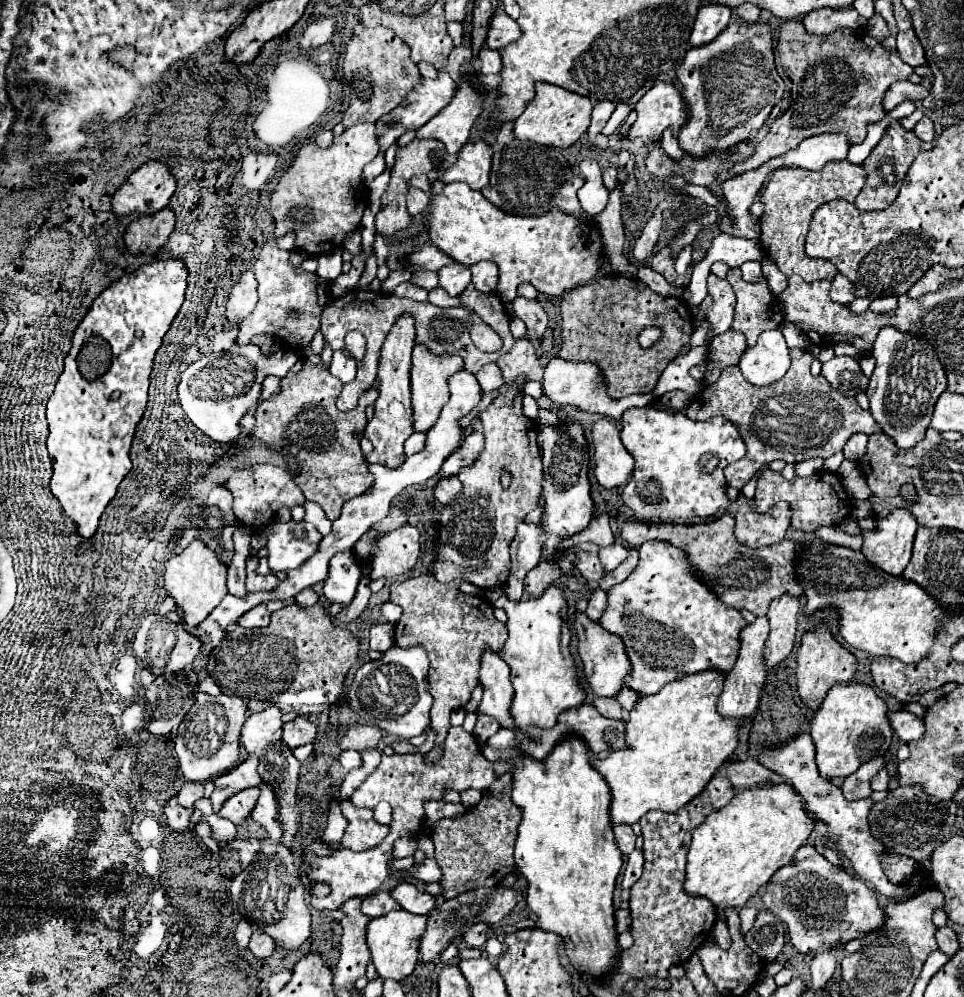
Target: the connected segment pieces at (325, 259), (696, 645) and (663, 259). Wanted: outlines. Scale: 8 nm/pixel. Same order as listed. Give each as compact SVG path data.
M341 249L337 251L329 251L325 255L319 255L319 267L317 267L317 275L331 279L341 275Z
M645 541L639 547L639 563L633 573L607 593L607 611L599 619L601 627L623 637L625 651L633 665L633 673L627 685L641 695L653 695L671 681L677 681L689 673L705 669L719 669L727 673L737 659L739 633L747 625L739 609L729 607L717 599L717 595L701 581L697 569L689 563L689 555L669 541Z
M661 249L659 253L653 255L653 259L651 259L651 269L657 271L657 273L661 273L661 275L663 275L671 285L675 285L675 287L687 287L687 285L689 285L689 273L687 273L687 277L677 275L677 271L675 271L675 267L673 267L673 257L671 257L669 249Z

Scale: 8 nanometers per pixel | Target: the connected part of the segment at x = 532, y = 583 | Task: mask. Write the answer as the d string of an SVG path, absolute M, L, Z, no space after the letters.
M541 561L539 567L525 577L525 593L531 597L539 597L555 577L557 571L553 569L553 565L549 561Z

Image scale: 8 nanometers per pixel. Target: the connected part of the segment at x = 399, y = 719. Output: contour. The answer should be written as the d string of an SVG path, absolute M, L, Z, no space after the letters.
M393 645L379 661L367 661L355 673L349 689L349 705L363 723L377 725L387 735L409 741L429 727L429 709L433 705L433 697L429 693L427 669L429 659L421 647L401 649Z

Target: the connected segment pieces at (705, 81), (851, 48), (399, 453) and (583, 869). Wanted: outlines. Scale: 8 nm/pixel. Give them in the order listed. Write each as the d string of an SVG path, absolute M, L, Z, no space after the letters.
M733 21L725 31L719 33L719 37L717 37L715 41L703 45L703 47L691 47L691 49L687 51L683 63L677 65L677 79L679 79L679 83L681 83L681 97L683 97L685 109L689 111L689 119L687 119L685 127L681 127L681 131L677 133L679 147L681 147L683 151L687 151L687 153L691 153L691 155L695 155L695 157L707 155L707 153L711 153L711 151L727 151L727 149L735 147L737 143L745 141L755 129L761 129L761 127L763 127L763 123L767 121L771 109L781 101L781 97L783 97L783 93L785 93L785 83L783 83L783 79L779 77L779 73L777 73L777 69L775 69L773 41L775 41L775 37L773 37L773 27L771 27L769 23L763 23L763 21L755 21L755 23L739 23L739 21Z
M785 21L779 27L777 39L781 65L793 83L791 105L771 125L767 137L757 143L755 153L743 163L733 165L731 175L757 169L769 159L797 149L803 139L821 133L843 133L851 145L861 143L867 135L867 123L887 115L883 97L891 83L905 81L913 73L913 67L903 63L897 51L885 49L865 27L841 29L827 37L815 37L805 31L801 21Z
M403 315L397 319L397 323L391 327L383 349L379 357L377 367L377 391L379 397L375 401L375 415L371 421L367 421L363 437L367 437L373 443L373 451L367 457L369 463L379 463L385 467L399 467L405 461L403 443L413 433L413 407L411 407L411 395L409 395L409 369L411 369L411 349L415 341L415 327L413 319L409 315Z
M567 735L551 749L551 753L543 761L525 755L517 747L497 751L487 745L483 749L485 759L489 759L491 763L509 763L509 771L513 775L511 799L523 813L519 823L519 837L515 843L515 865L527 879L527 903L529 909L539 917L537 927L563 935L571 963L583 975L599 979L609 971L609 967L613 967L619 951L613 917L613 889L623 865L623 857L611 831L611 789L609 785L605 785L601 773L591 765L589 753L591 751L587 743L577 735Z

